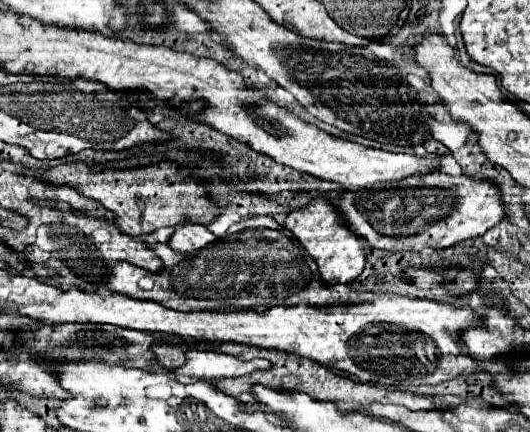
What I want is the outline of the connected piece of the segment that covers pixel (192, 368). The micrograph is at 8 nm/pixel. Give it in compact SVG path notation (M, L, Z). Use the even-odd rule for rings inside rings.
M192 347L186 351L186 365L178 371L168 371L174 379L182 383L190 383L196 379L218 379L218 377L242 377L256 369L268 369L270 363L266 359L240 361L232 355L222 355L214 351L198 351Z

